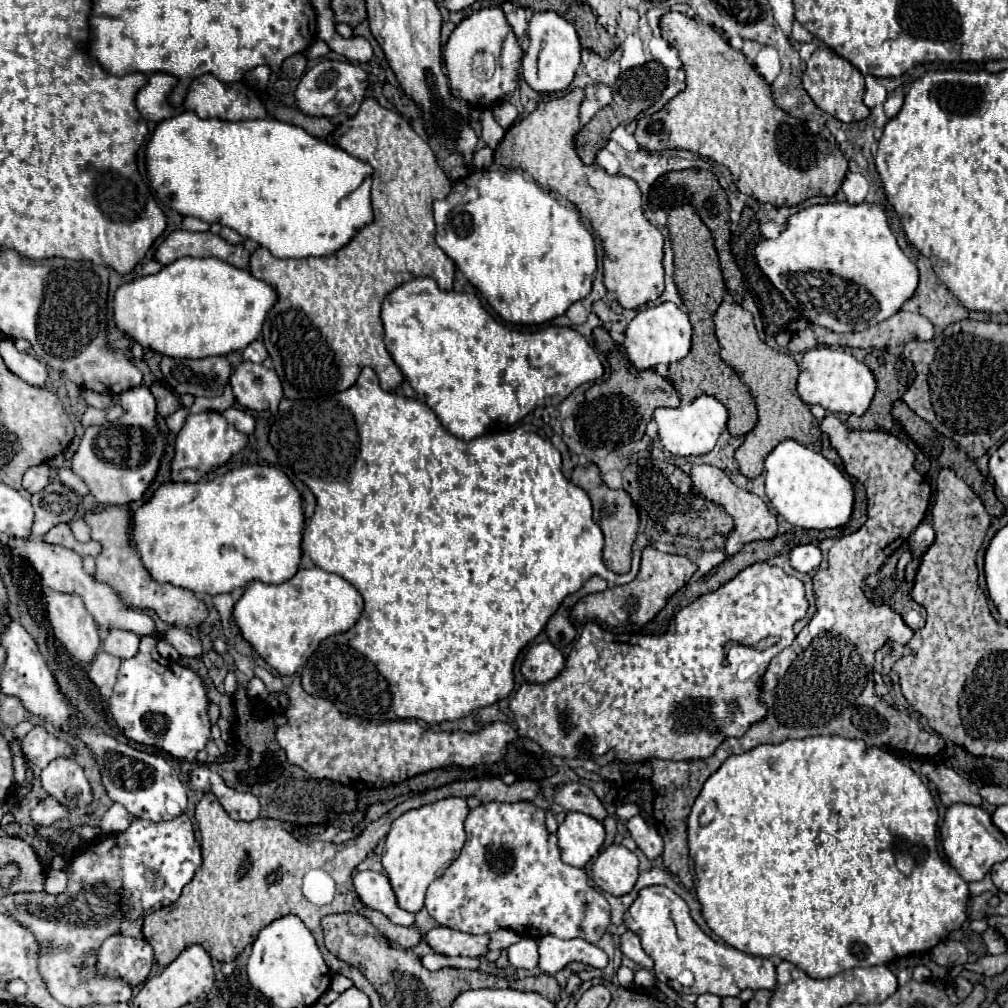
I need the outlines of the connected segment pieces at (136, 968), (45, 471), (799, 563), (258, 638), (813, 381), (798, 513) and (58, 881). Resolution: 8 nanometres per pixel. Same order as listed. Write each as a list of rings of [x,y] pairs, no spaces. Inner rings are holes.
[[[110,936],[98,950],[100,974],[120,974],[130,986],[142,984],[152,968],[154,952],[144,938]]]
[[[44,462],[44,464],[38,464],[38,466],[32,466],[26,470],[24,474],[24,488],[34,494],[34,492],[40,492],[46,484],[50,482],[50,466]]]
[[[816,544],[796,546],[790,554],[790,562],[792,562],[792,568],[796,568],[798,572],[812,572],[822,562],[822,550]]]
[[[312,566],[300,568],[282,584],[264,584],[260,580],[246,584],[232,616],[252,650],[280,676],[290,676],[306,664],[324,638],[352,628],[362,614],[362,606],[360,592],[348,580]]]
[[[822,345],[806,350],[800,358],[798,368],[800,368],[800,374],[798,374],[796,392],[808,406],[820,404],[832,414],[844,412],[844,414],[856,414],[856,416],[868,410],[876,390],[876,380],[870,368],[864,362],[858,362],[849,349]]]
[[[784,440],[766,456],[764,476],[766,496],[778,514],[792,526],[826,530],[840,528],[850,520],[854,504],[852,484],[820,451],[796,440]]]
[[[50,868],[46,872],[46,882],[44,882],[44,890],[48,894],[60,894],[66,890],[66,884],[68,884],[68,876],[64,870],[56,870],[56,868]]]

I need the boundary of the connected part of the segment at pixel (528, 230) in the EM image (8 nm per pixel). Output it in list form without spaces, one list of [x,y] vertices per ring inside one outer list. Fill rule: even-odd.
[[[484,170],[468,174],[454,182],[444,200],[434,202],[434,218],[436,244],[454,260],[466,280],[488,300],[504,322],[542,324],[554,320],[592,290],[596,272],[596,246],[592,234],[580,222],[578,212],[552,198],[522,172]]]

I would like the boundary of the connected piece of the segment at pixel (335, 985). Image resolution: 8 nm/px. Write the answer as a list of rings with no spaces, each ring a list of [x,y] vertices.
[[[336,974],[334,978],[332,978],[332,990],[336,992],[336,994],[342,994],[344,990],[348,990],[348,988],[352,988],[354,984],[352,984],[352,980],[348,980],[344,974]]]

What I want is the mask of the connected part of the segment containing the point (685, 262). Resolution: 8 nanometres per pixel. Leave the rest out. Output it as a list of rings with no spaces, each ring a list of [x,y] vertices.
[[[690,204],[676,206],[668,214],[668,234],[674,250],[674,284],[678,294],[688,308],[688,318],[692,320],[692,348],[684,360],[672,362],[668,368],[668,380],[676,388],[682,402],[692,402],[696,396],[708,394],[720,400],[728,408],[728,424],[732,436],[746,436],[758,422],[756,404],[748,388],[742,384],[738,374],[720,358],[720,346],[714,336],[712,316],[724,296],[724,278],[718,268],[718,256],[714,250],[714,240],[710,230],[704,226],[700,216]]]

